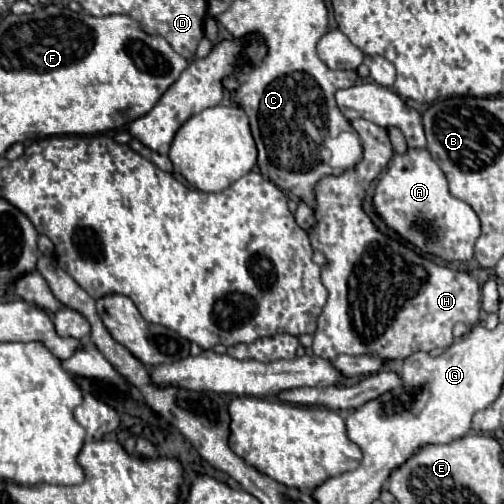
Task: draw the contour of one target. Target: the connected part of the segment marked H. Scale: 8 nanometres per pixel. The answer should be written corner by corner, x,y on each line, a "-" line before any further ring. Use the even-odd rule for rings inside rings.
364,118
352,120
352,128
362,140
362,160
338,176
324,176
314,186
314,226
308,230
312,248
326,256
326,266
322,268
322,284
328,288
328,304
318,318
318,330
314,334
312,350
316,356
334,360
340,354
360,356
376,354
382,360
404,360
414,352
430,352
434,348
446,348
454,342
452,328
456,322
474,326
480,314
480,286
468,274
452,270
448,266
438,266
432,260
416,254
412,248
400,244
398,240
382,234
370,216
364,212
362,204
366,200
366,190
370,182
388,166
394,150
386,128
366,122

